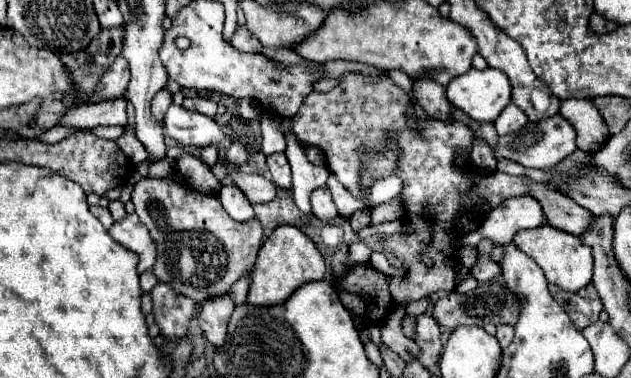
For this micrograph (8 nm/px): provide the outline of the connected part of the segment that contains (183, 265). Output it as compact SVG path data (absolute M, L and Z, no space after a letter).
M142 177L140 181L134 183L132 203L136 207L136 215L148 227L158 247L156 265L152 267L154 275L158 277L158 281L170 283L178 293L202 303L210 297L224 295L240 275L252 271L258 249L262 245L262 223L256 217L244 223L232 221L228 213L224 213L224 207L220 205L220 199L216 195L200 193L192 189L188 183L180 183L172 177L162 177L162 179Z

